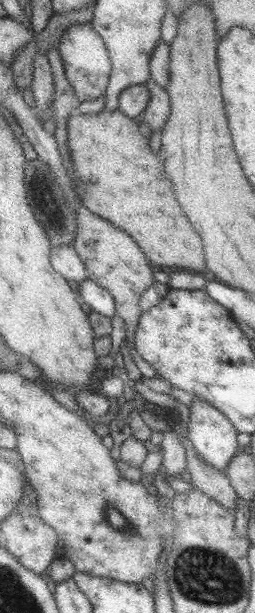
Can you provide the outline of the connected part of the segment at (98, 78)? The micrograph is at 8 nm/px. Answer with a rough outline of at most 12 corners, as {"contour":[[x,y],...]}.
{"contour":[[70,24],[57,44],[80,102],[103,98],[112,73],[92,24]]}

